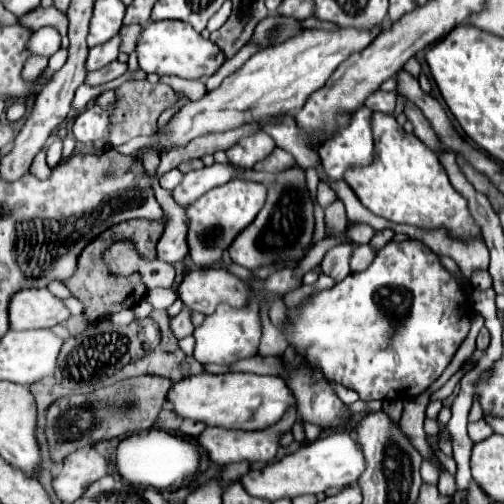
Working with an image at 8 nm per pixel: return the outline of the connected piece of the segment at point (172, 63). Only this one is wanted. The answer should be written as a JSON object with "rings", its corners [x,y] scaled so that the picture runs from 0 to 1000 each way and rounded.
{"rings":[[[312,42],[312,46],[288,50],[268,101],[276,109],[276,133],[288,145],[351,149],[363,157],[419,153],[446,125],[446,109],[438,109],[438,97],[427,85],[419,85],[415,77],[403,77],[367,42]]]}

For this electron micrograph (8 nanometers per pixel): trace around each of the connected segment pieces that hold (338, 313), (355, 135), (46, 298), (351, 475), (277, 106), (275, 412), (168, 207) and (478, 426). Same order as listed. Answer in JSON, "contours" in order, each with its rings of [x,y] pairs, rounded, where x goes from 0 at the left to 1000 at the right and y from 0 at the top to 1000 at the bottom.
{"contours":[[[[823,474],[772,478],[732,534],[692,542],[665,569],[621,585],[597,613],[573,617],[562,657],[593,704],[609,704],[609,712],[641,732],[649,752],[708,776],[720,796],[808,792],[815,772],[819,788],[847,776],[923,677],[935,649],[919,617],[923,597],[919,569],[887,542],[871,510],[843,482]]],[[[716,212],[700,224],[692,252],[669,260],[633,296],[645,343],[657,359],[681,355],[692,331],[732,327],[740,315],[740,268],[736,268],[736,220]]],[[[97,573],[34,577],[18,597],[18,649],[26,657],[109,649],[137,625],[137,613]]],[[[669,855],[657,863],[633,867],[625,879],[597,887],[593,895],[565,903],[554,915],[530,919],[518,931],[502,931],[490,942],[478,946],[478,962],[486,974],[502,986],[530,990],[530,994],[550,994],[550,990],[581,990],[589,982],[605,978],[641,978],[661,966],[688,966],[704,962],[712,942],[724,935],[724,907],[708,891],[704,871],[692,859]]],[[[677,54],[669,62],[605,58],[565,85],[510,101],[431,177],[411,181],[395,200],[371,200],[331,240],[331,248],[312,256],[312,280],[260,304],[264,323],[284,323],[292,300],[312,300],[312,308],[319,312],[335,292],[367,292],[375,280],[415,264],[442,264],[486,244],[530,236],[550,224],[589,224],[605,208],[613,188],[649,165],[669,129],[677,129],[700,101],[724,97],[752,65],[756,54],[736,62],[716,62],[700,54]]],[[[395,740],[343,760],[331,780],[331,800],[339,800],[339,815],[363,831],[454,851],[506,855],[546,843],[562,827],[565,812],[585,804],[585,788],[558,748],[506,740]]],[[[304,355],[304,379],[308,379],[308,395],[315,399],[315,407],[327,419],[327,458],[312,482],[312,506],[319,518],[331,522],[351,522],[363,518],[371,506],[371,446],[375,446],[375,431],[367,427],[363,411],[351,411],[351,403],[343,403],[343,391],[335,387],[335,379],[319,375],[315,355]]],[[[958,831],[946,835],[946,839],[931,839],[931,867],[935,867],[938,879],[958,875],[958,871],[966,871],[970,863],[978,863],[978,851],[974,851]]]]}

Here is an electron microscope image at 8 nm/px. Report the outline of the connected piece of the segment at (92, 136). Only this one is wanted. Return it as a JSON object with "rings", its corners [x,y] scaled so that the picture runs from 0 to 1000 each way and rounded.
{"rings":[[[181,208],[177,216],[161,220],[149,232],[145,244],[145,268],[153,280],[173,284],[173,280],[196,280],[196,276],[212,276],[216,268],[216,216],[200,216],[196,208]]]}

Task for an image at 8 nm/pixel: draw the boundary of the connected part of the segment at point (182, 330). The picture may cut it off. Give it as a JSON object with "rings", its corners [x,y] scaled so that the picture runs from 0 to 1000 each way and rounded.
{"rings":[[[367,609],[343,637],[339,637],[339,657],[351,673],[363,673],[363,669],[375,669],[383,661],[383,645],[375,641],[375,613]]]}

